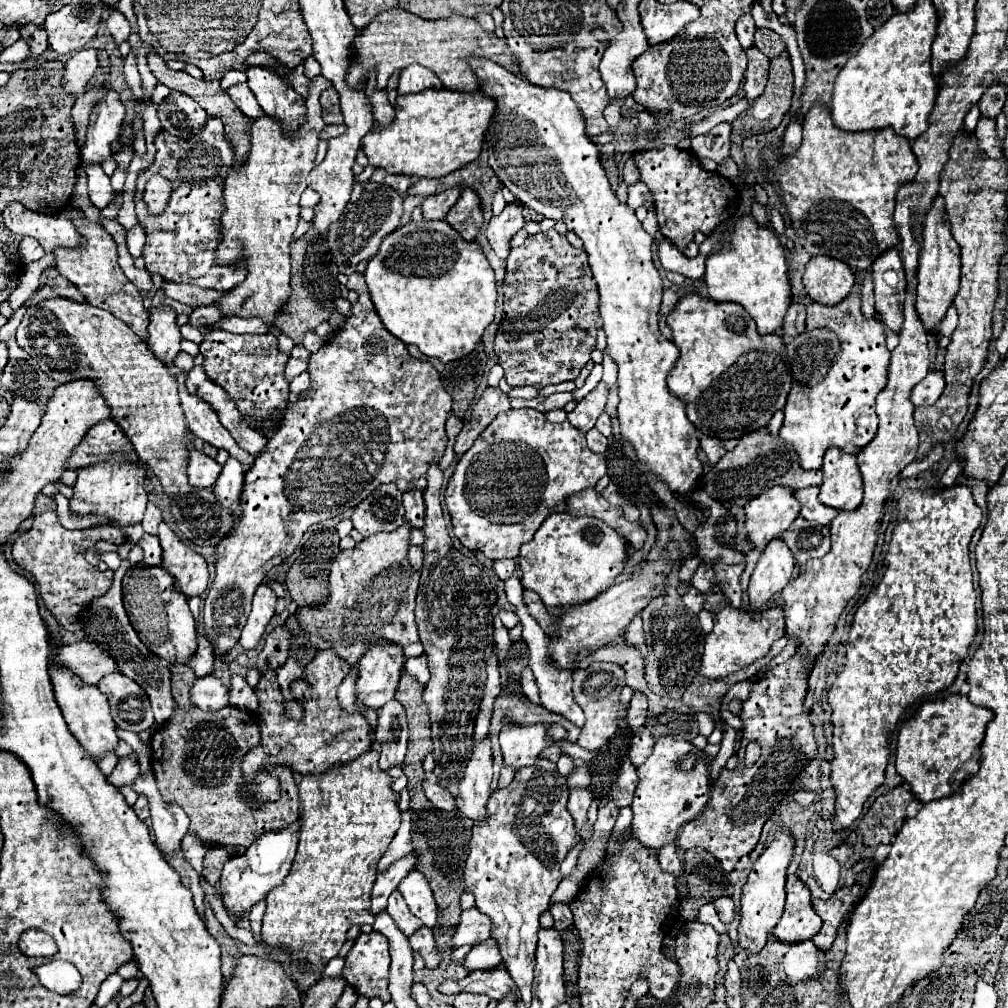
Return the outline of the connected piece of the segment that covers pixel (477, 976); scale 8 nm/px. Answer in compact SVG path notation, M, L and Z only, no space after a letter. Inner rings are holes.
M498 966L494 970L476 970L462 980L446 980L438 988L442 994L460 994L470 992L473 994L486 994L494 1000L502 1000L508 992L514 992L520 996L518 986L512 982L504 966Z

